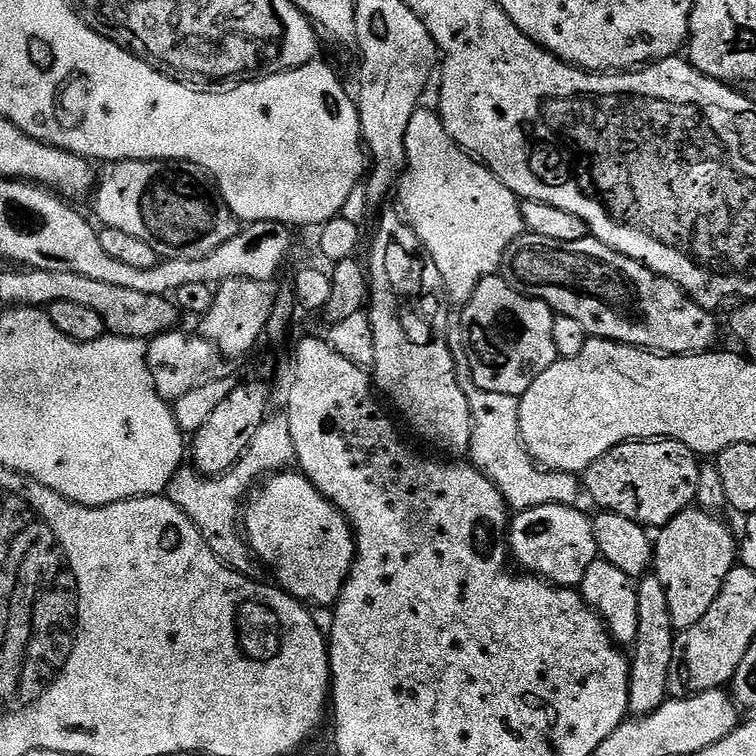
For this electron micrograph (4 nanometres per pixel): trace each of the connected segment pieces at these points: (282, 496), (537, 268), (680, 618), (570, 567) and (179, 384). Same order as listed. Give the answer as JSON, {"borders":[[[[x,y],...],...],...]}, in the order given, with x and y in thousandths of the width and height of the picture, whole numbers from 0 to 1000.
{"borders":[[[[368,623],[328,651],[320,672],[320,709],[335,737],[365,761],[364,771],[390,794],[407,802],[443,800],[466,755],[466,694],[401,624]]],[[[689,310],[681,323],[676,323],[667,335],[664,360],[668,366],[680,372],[681,380],[687,381],[696,392],[704,392],[708,397],[722,399],[730,406],[735,418],[759,421],[775,437],[779,446],[796,450],[813,450],[816,455],[833,455],[839,460],[849,460],[854,466],[866,466],[876,471],[919,471],[922,466],[935,466],[946,462],[947,455],[947,423],[938,409],[931,407],[922,397],[915,396],[909,386],[901,384],[892,373],[873,365],[865,357],[860,357],[853,349],[847,349],[839,341],[833,341],[821,333],[813,333],[807,325],[802,325],[795,317],[774,315],[765,320],[733,320],[733,315],[717,315],[702,310]]],[[[917,669],[897,679],[892,687],[865,709],[865,759],[881,780],[881,796],[886,802],[889,828],[896,837],[913,833],[929,812],[944,802],[944,791],[958,774],[968,753],[976,746],[976,714],[952,689],[951,681],[933,677]]],[[[718,667],[684,676],[669,700],[669,724],[676,739],[681,745],[684,741],[694,758],[724,767],[737,778],[766,779],[791,731],[779,679],[765,673],[755,667]]],[[[238,438],[216,439],[213,444],[194,451],[196,489],[201,505],[206,511],[206,520],[224,532],[241,526],[241,521],[251,521],[251,516],[262,511],[282,508],[303,496],[303,478],[295,466],[263,442],[253,444],[249,439]]]]}

